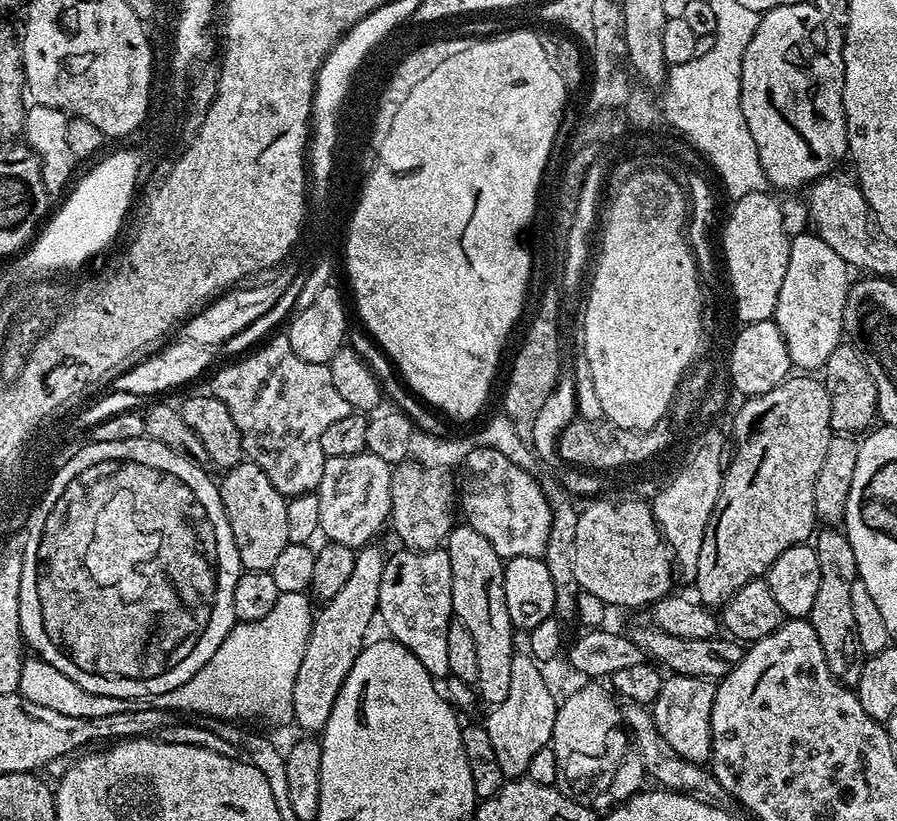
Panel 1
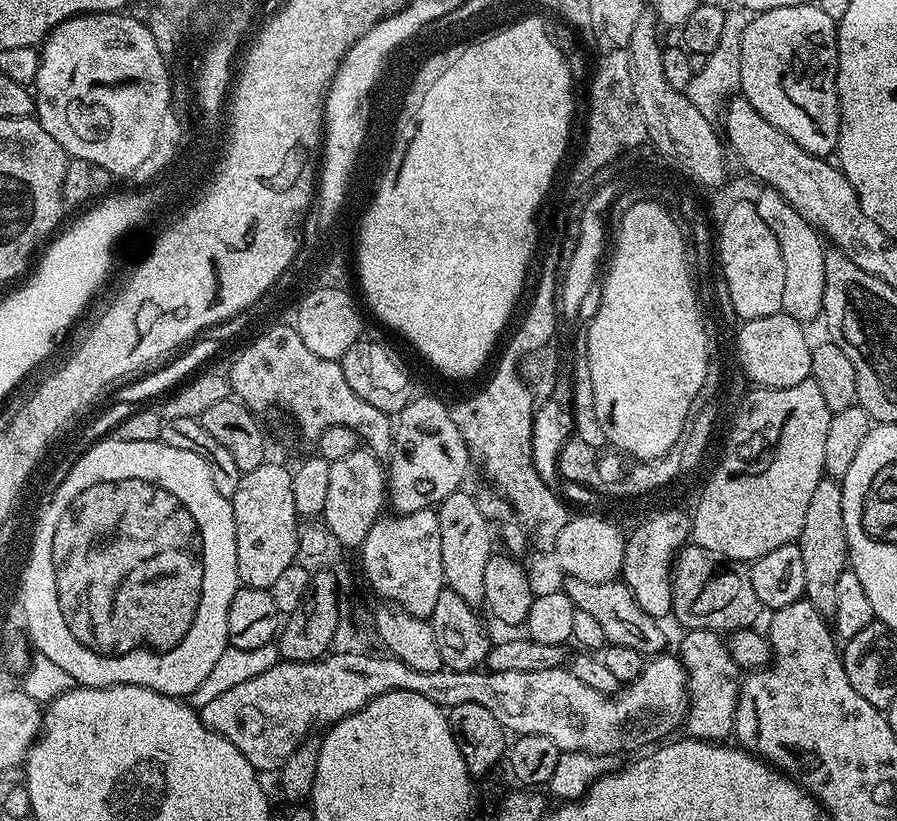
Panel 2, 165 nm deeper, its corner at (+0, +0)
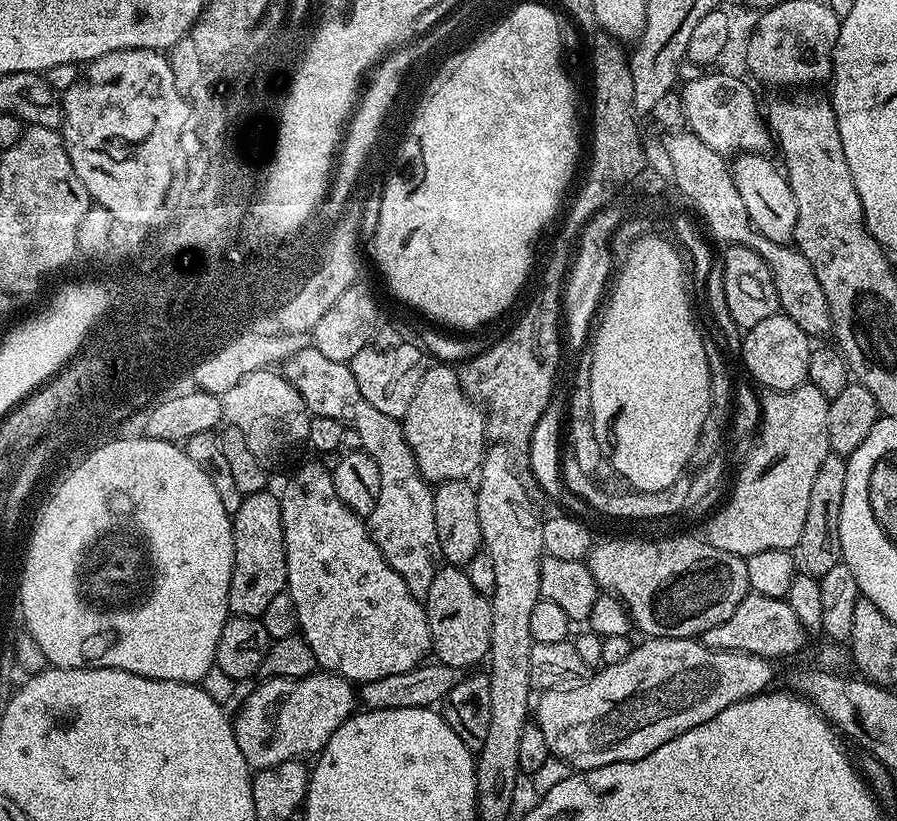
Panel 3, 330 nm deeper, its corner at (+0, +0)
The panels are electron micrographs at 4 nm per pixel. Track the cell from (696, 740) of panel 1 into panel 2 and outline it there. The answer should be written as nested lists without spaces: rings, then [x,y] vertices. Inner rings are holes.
[[[694,628],[683,633],[678,659],[688,676],[688,715],[683,727],[694,740],[724,742],[736,731],[736,703],[740,697],[742,670],[730,658],[725,637],[719,632]]]

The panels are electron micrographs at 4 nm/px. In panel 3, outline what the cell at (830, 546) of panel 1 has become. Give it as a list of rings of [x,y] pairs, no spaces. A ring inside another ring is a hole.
[[[830,454],[822,458],[818,475],[814,477],[814,487],[810,490],[810,506],[806,509],[806,526],[802,526],[802,538],[798,538],[794,549],[797,569],[803,575],[821,577],[835,564],[841,563],[840,515],[842,514],[842,494],[846,494],[845,457]]]

